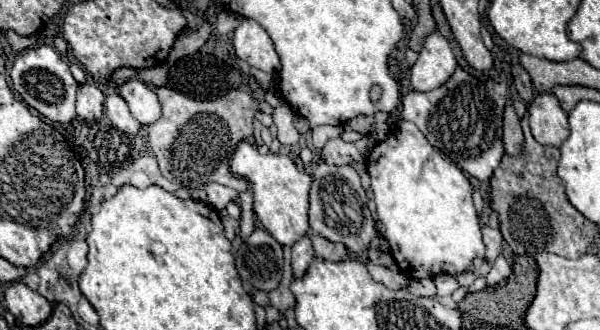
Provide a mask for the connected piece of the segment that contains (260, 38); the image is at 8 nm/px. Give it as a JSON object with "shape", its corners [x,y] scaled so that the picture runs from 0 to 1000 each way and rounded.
{"shape":[[[405,58],[388,94],[388,142],[402,185],[435,215],[458,221],[465,209],[465,167],[458,161],[452,112],[422,58]]]}

